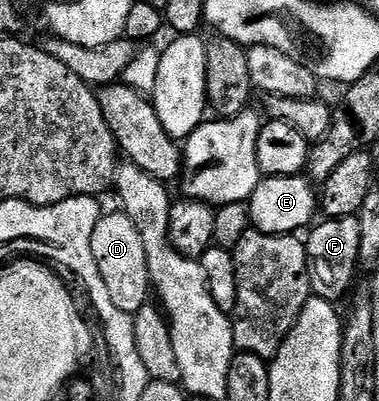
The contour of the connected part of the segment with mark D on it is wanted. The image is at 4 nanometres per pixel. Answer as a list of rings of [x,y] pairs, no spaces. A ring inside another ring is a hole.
[[[105,213],[94,228],[90,248],[94,252],[94,264],[98,264],[98,272],[102,272],[102,281],[110,291],[112,303],[116,307],[134,316],[142,307],[149,305],[150,279],[146,264],[146,248],[142,248],[142,236],[138,236],[138,228],[134,228],[127,214]]]

